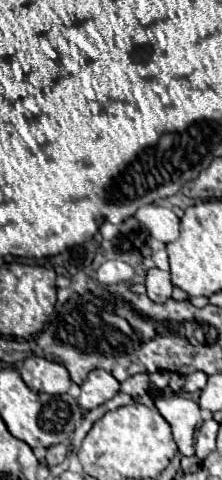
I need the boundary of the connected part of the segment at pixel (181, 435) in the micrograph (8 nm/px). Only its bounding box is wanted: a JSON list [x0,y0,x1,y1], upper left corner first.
[152,379,202,455]

